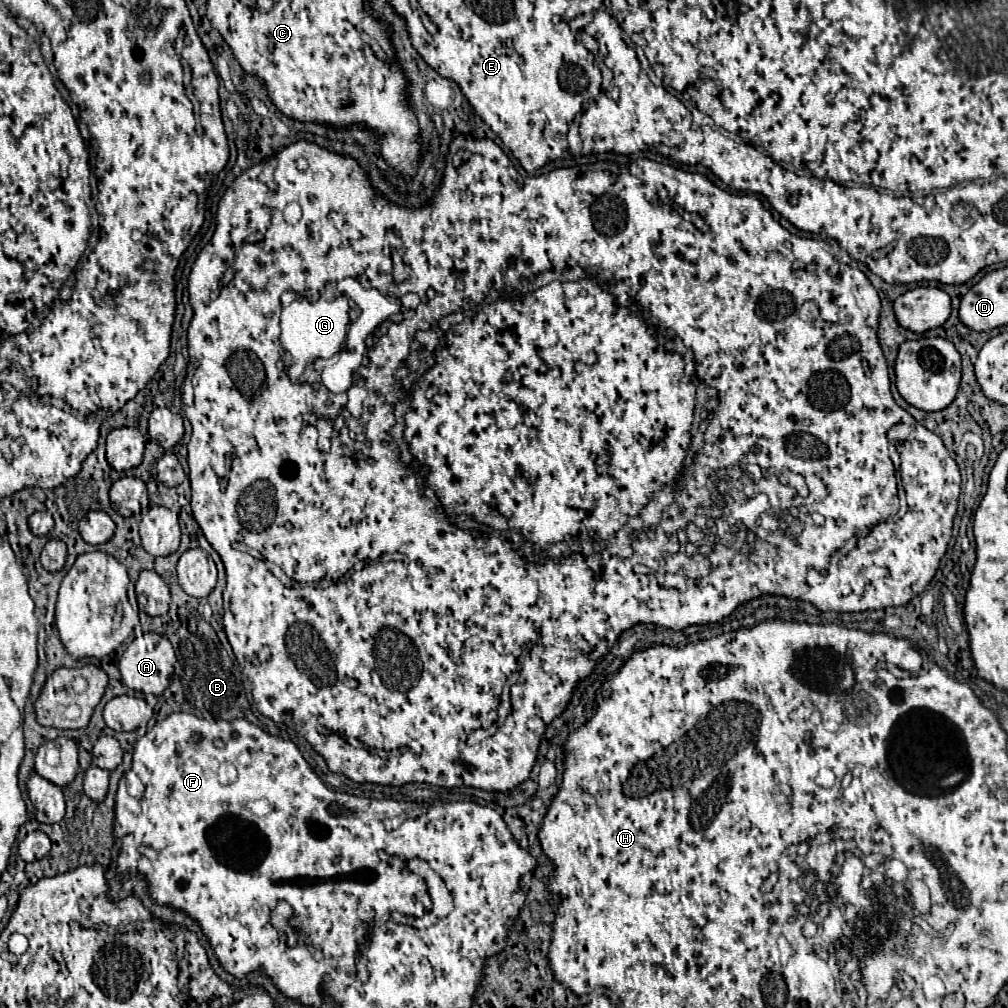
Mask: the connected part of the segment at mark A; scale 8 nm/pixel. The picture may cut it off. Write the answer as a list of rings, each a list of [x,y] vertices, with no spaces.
[[[144,634],[144,636],[132,640],[132,644],[120,656],[118,666],[120,666],[122,680],[128,688],[132,688],[136,692],[142,692],[142,694],[160,696],[170,686],[170,680],[172,680],[172,674],[174,674],[174,662],[176,662],[174,648],[164,636]]]

